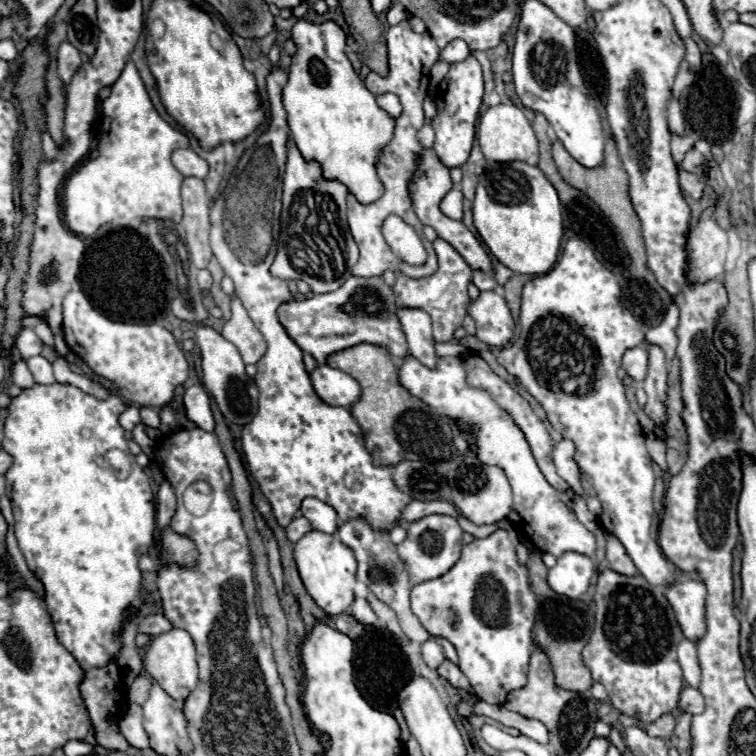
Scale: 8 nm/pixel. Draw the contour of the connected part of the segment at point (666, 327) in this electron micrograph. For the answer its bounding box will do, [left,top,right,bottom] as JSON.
[646,303,678,359]

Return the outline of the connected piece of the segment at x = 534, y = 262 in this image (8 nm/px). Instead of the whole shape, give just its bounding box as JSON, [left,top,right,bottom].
[474,161,564,275]

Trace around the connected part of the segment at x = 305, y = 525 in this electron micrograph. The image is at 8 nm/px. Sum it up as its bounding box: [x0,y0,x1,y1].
[286,517,312,543]

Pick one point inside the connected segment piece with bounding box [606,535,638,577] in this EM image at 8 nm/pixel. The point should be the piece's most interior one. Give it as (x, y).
(616, 555)

